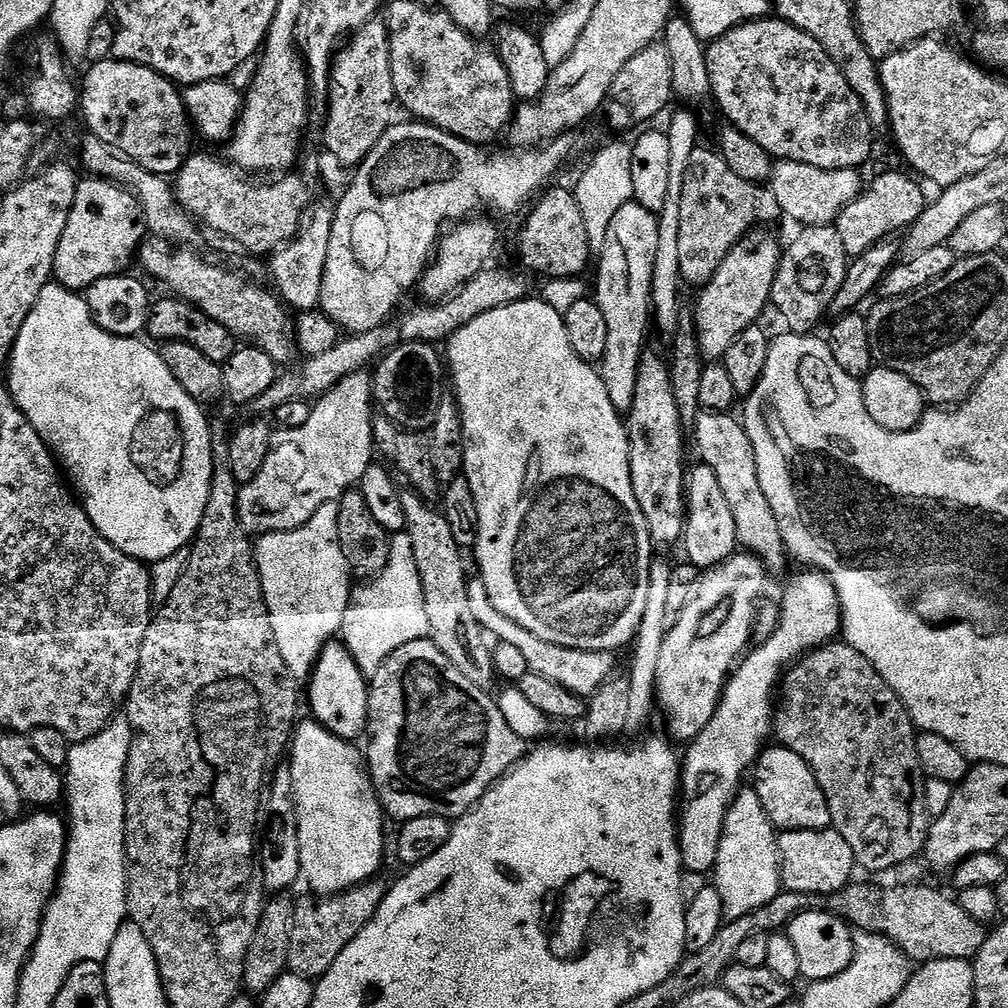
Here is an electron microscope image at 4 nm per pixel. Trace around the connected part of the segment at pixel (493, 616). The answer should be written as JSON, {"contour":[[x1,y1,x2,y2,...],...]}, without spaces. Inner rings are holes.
{"contour":[[469,579,468,589,470,590,470,606,474,609,474,618,478,618,485,633,499,642,510,642,510,646,517,647,526,657,529,672,542,674,544,678,550,678,552,682,558,682,563,688,568,688,574,694,585,698,591,698,606,681,613,679,617,671,615,670,616,658,618,658,616,652,574,650,566,646,556,646,554,642,548,642,546,638,538,638,538,634,532,634,530,630,526,630,518,622,508,618,502,610,498,610,498,606,490,600,490,594,483,580]]}

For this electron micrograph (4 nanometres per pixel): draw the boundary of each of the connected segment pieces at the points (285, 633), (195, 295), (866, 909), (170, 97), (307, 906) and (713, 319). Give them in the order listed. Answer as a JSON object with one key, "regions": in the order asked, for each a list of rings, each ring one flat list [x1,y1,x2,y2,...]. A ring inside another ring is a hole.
{"regions":[[[338,503,322,506,310,522,289,532,266,532,255,541,256,565,260,571,260,581,264,591,264,601,274,626,278,650,286,658,286,666,296,681,304,682,312,675,312,669,320,660,322,650,341,635,348,603,352,597,354,577,352,569,342,554,338,542]],[[155,238,145,239,144,243,140,246,140,251,138,253,138,264,141,264,142,267,145,268,146,271,149,272,150,275,153,276,156,280,161,280,162,283,165,284,166,287,169,288,169,293,175,294,179,299,187,300,188,303,193,304,195,308,200,308,204,313,206,313,210,318,214,318,214,322,222,322,222,326,226,326,226,330,230,330,232,333,236,335,241,341,247,342,249,345,261,348,263,352,266,354,270,354,270,358,274,358,274,362,278,366,288,366,284,364,288,364,292,360,292,355,295,357,297,355,298,349,296,347,296,337,294,335,294,324,290,319,288,320,288,315,290,315,289,309,286,307,283,300,280,299,279,295,275,291,269,290,267,292,264,288,259,288,258,285,255,284,252,280,247,280,244,276,239,276,236,272,231,272,228,268,219,268,216,264,211,264,208,260,203,260,202,257,199,256,196,252,188,252,187,247,184,246,173,246,168,243,167,240,158,240]],[[849,883,840,892,827,897,826,904,837,916,848,921,853,929,865,932,878,932,890,938,914,962,926,960,967,960,971,961,984,945,985,925,979,924,966,910,962,910,959,899,947,896,936,888,927,888,924,884,900,884,897,888,888,888,883,892,872,884]],[[98,60,91,67,84,76,84,88,82,84,78,92,78,108,81,113,84,111,84,120,88,123,87,131,102,138,102,142,117,148,121,156,128,156,138,162,147,172,165,178,179,172,180,167,194,152,194,127,189,119,181,89,173,81,167,80,161,72,155,72,141,64,132,64,129,60]],[[373,878,365,884,359,884,356,888,347,888,344,892,337,892,335,896,321,896,311,898,312,900,299,901,296,904,296,913,294,914,292,933,290,934,287,971,297,972,299,976,309,978,324,976,326,970,330,970,330,966,334,966,338,954,342,954,342,950,346,950,346,946,350,946,350,942,354,942,356,935,376,917,378,906,382,906,390,887,389,881,386,882,380,879]],[[753,230,741,238,734,250,726,254,714,278,710,278,710,282,699,289,694,330,705,361,723,361,726,350,734,346,734,341,742,335,742,330,757,323,764,307,769,307,774,278,780,265,782,244,776,241,774,233,768,231,772,230]]]}

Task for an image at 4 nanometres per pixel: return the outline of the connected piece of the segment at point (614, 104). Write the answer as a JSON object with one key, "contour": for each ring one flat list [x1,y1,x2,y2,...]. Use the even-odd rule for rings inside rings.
{"contour":[[663,42,646,46,642,54,634,54,630,62,619,71,610,86,608,99,602,108,602,115,616,132,628,132,631,128,639,129,648,126,655,116,664,112,668,103,673,103,672,87,674,86,674,66,671,65,670,50]]}

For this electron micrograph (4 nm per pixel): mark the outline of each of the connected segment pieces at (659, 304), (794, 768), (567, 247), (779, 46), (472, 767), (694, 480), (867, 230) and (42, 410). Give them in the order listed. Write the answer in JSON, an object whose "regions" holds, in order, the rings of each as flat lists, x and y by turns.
{"regions":[[[688,110,678,111,666,126,670,138,670,179,666,194,666,205,658,214,659,240,658,252,655,255,654,282,651,286,654,322,660,330,669,336,675,335,680,324,680,288,682,289,681,267,679,265,678,233,681,225,682,187,685,185,687,167,690,166,691,155,699,147,698,120]],[[783,746,772,747,765,747,754,765,754,791,758,794,762,810,766,810,772,827,780,832,831,828,830,806,826,802,822,786,818,786,814,770,801,756,794,754,794,750]],[[549,187,531,205,532,213,524,220,524,229,520,232,520,260,524,263,521,265,533,274,541,272,544,278,554,280,583,277,588,263,591,260,593,263,594,253,590,244,590,234,586,234,582,206,578,206,575,191,551,188]],[[779,18,750,20,747,24,740,24,734,30,730,30,722,38,711,41,707,45,706,51,708,54,708,69,710,70,714,104,717,104,724,111,724,116,728,119,725,121,731,127,742,130,744,134,754,138,754,142,758,142,758,146,762,146,762,150,766,150,769,156,776,160,793,160,794,162,802,162,806,166,818,166,822,170,846,170,847,168,860,170,863,169,863,164,871,158,874,129,872,123,868,121,866,110,862,106,858,94,854,94,850,82,844,77,843,67,837,64,832,59,832,55,810,34,798,30,792,24,788,24]],[[431,639,415,640,390,654,380,664,380,668,370,678,368,689,368,730,366,741,368,740,368,752,366,748,366,767,372,777,372,786,376,790,380,807,384,809,389,817,392,816,396,822,422,818,423,816,446,816,449,818,459,818,467,814,476,803,487,794,488,791,504,776,507,776,521,760,526,756,526,741,518,734,510,730,506,718,503,717,495,699,488,697,489,693,483,688,474,686,454,662,438,646,433,644]],[[703,462,697,463,697,468,689,473,689,488,686,492,686,519,684,522,684,535,682,549,686,555,687,563,695,568,707,570,717,568,731,556,737,555,740,539,738,526,734,526,734,514,730,511,730,502,722,491,718,482,718,474,710,470,710,466]],[[907,171,904,172,882,173,869,188,867,185,866,190,861,191,858,199,850,202,850,206,846,206,836,219,836,233,838,238,842,238,842,246,848,251,849,257,866,254,866,250,873,248,878,241,895,237,900,234,896,232,903,233,910,229,928,207,930,200,929,197,924,197,924,192,920,189,921,181,913,178]],[[50,282,42,290,42,294,38,294,38,302,34,302,34,310,30,310,14,342,12,358,8,361,6,369,8,375,6,387,11,392,16,405,24,412,30,426,34,426,34,430,44,439,53,457,62,465,63,471,67,473,70,480,72,475,71,483,82,497,84,510,88,513,93,526,127,556,133,556,135,560,141,562,155,562,162,558,170,558,174,550,188,548,196,538,196,531,202,522,202,514,206,514,206,498,210,498,212,439,209,417,204,417,205,409,197,400,190,398,190,394,186,394,182,386,178,386,174,374,166,370,166,362,162,362,159,351,151,343,143,344,142,341,143,339,140,338,112,336,106,330,102,330,90,314,87,299,83,295,70,292,61,284]]]}

